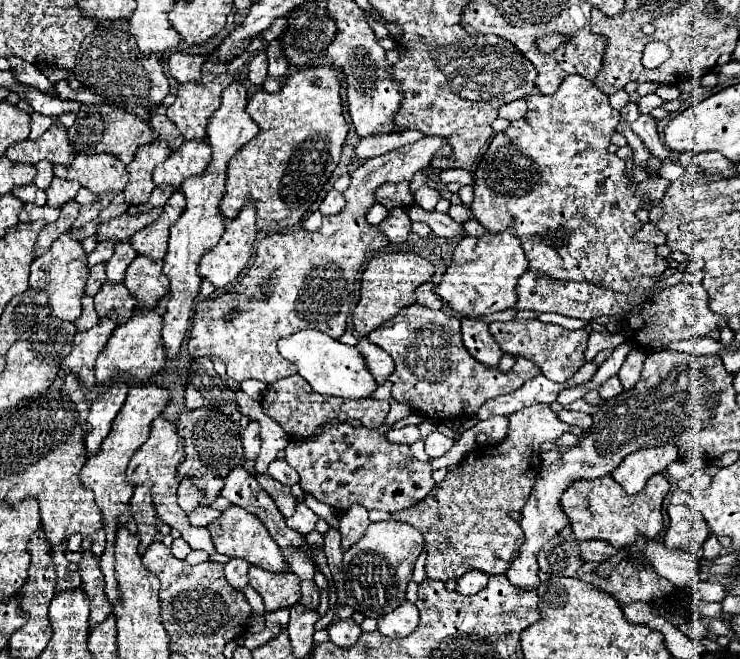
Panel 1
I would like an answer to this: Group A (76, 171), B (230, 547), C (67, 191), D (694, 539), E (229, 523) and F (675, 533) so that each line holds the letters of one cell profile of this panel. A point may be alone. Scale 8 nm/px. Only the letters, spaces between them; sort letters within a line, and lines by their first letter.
A
B E
C
D F

